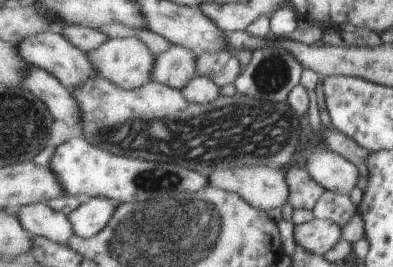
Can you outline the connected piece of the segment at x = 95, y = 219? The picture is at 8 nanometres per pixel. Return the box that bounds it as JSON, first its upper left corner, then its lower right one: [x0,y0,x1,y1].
[67,197,116,239]

